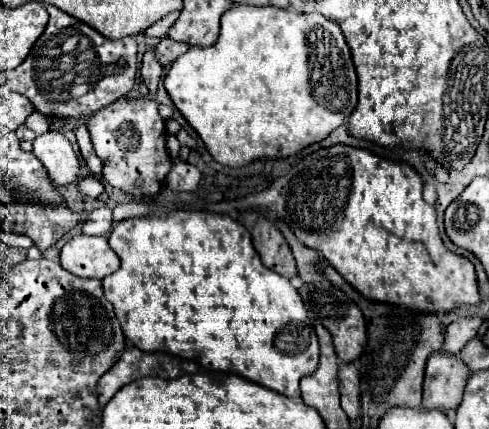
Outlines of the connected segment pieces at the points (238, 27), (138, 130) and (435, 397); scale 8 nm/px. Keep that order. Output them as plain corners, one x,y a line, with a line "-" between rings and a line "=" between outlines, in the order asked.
239,4
229,8
223,16
221,16
221,34
219,40
213,46
207,48
189,48
183,56
179,56
167,76
165,76
165,90
171,96
175,108
183,114
183,118
193,126
193,130
199,134
199,138
203,140
205,148
209,150
209,154
213,156
215,162
231,166
231,168
239,168
245,164
251,164
255,160
263,160
263,158
287,158
291,154
301,152
303,148
325,140
335,128
347,124
351,112
357,106
357,74
355,74
355,66
351,60
351,52
349,46
345,42
345,36
341,32
341,28
337,24
333,24
331,20
323,18
319,12
311,12
311,14
299,14
293,8
281,10
275,6
251,6
251,4
=
121,98
115,104
95,112
87,122
93,148
103,160
103,178
107,184
131,194
133,198
151,198
165,188
165,176
171,170
171,158
165,146
165,122
159,116
159,102
153,98
=
443,352
433,354
427,360
425,384
423,384
423,408
425,410
455,410
461,404
463,388
469,378
469,368
459,356

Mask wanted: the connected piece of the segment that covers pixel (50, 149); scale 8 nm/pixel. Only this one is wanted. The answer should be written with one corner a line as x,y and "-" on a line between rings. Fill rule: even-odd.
49,130
33,140
33,154
43,162
51,180
59,186
77,182
81,164
71,142
55,130

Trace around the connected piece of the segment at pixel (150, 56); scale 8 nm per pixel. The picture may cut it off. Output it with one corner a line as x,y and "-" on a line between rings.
149,48
141,60
141,80
149,88
151,96
157,92
157,84
159,84
161,74
163,74
163,66
157,62
153,48

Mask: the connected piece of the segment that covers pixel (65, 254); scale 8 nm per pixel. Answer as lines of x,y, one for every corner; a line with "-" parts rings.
79,234
63,246
61,266
81,278
103,280
119,268
119,256
111,250
105,236

